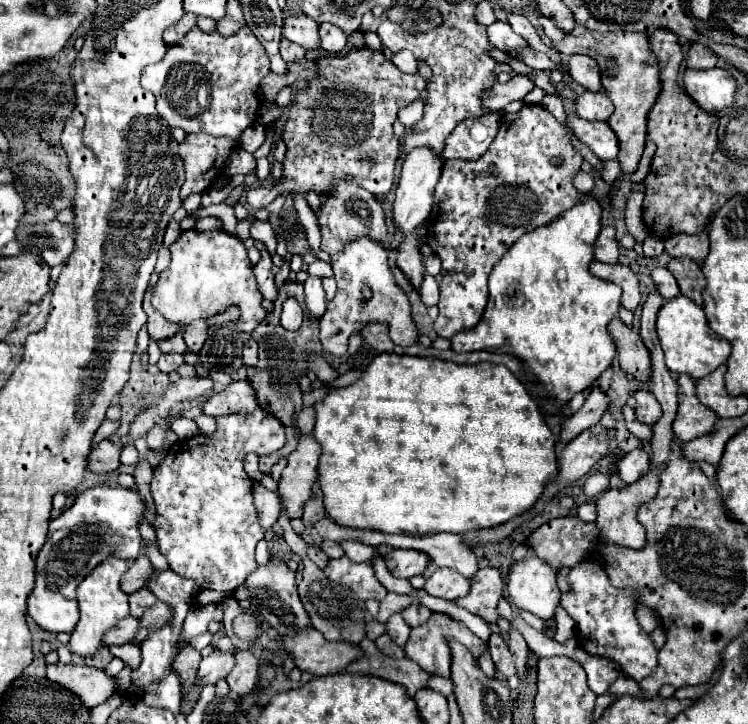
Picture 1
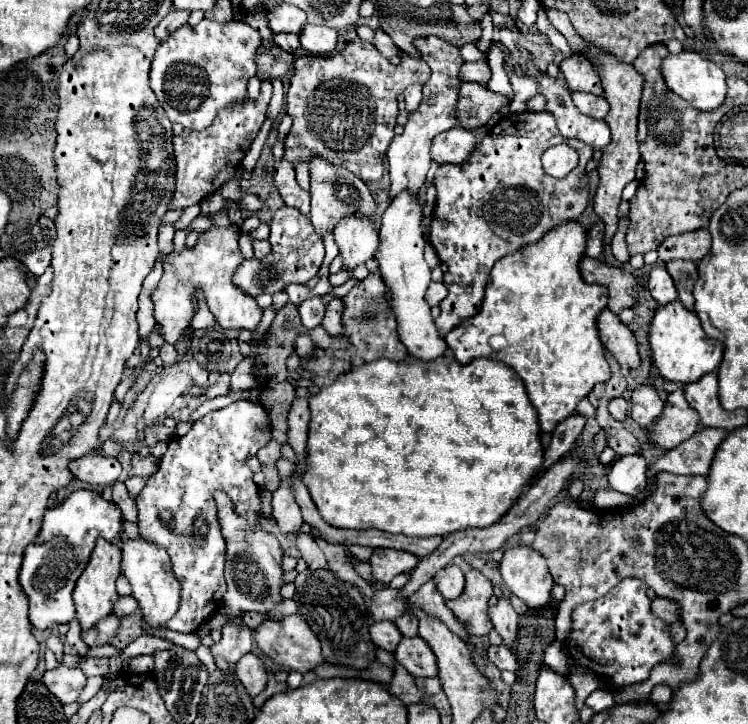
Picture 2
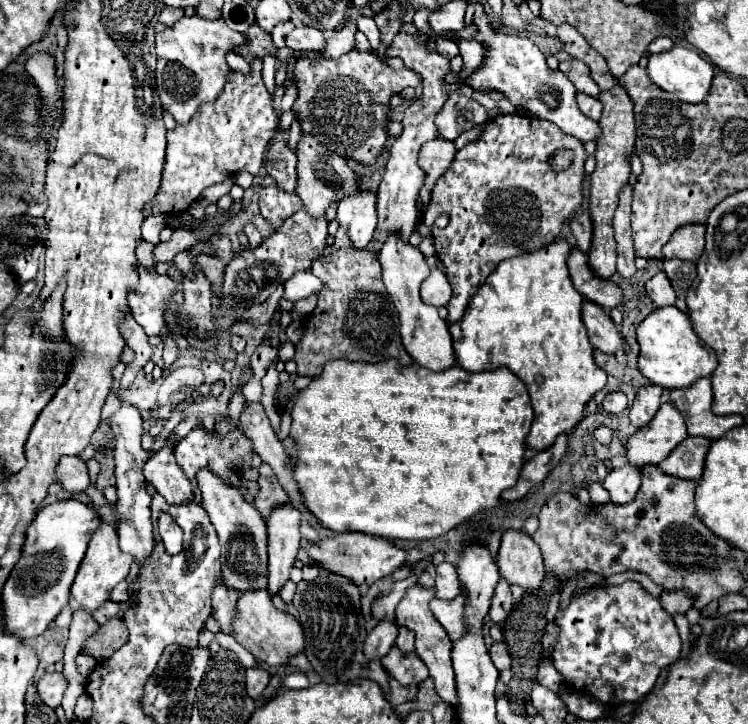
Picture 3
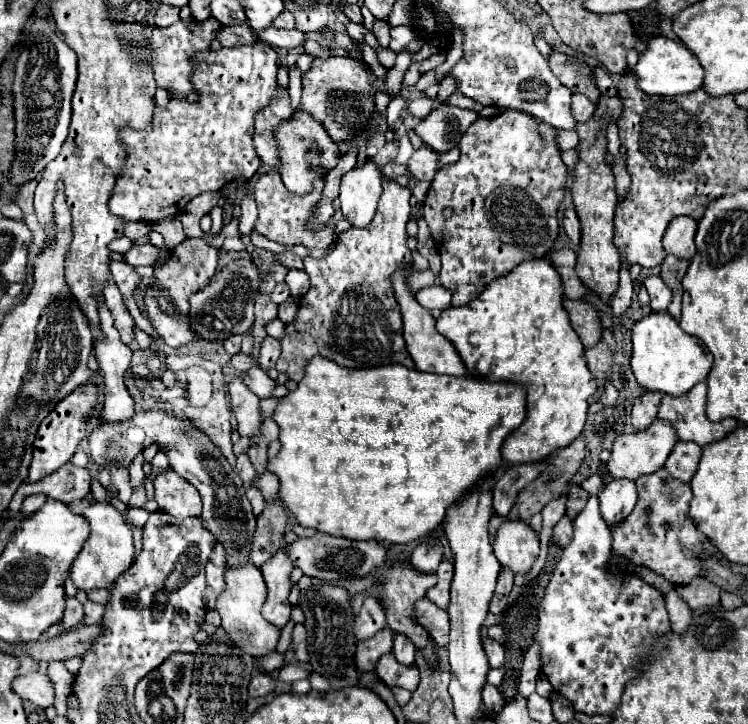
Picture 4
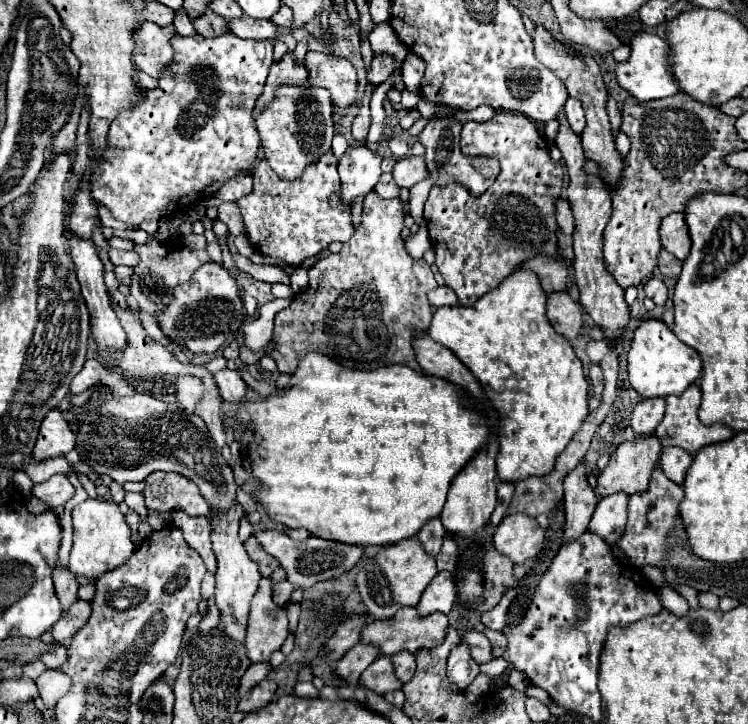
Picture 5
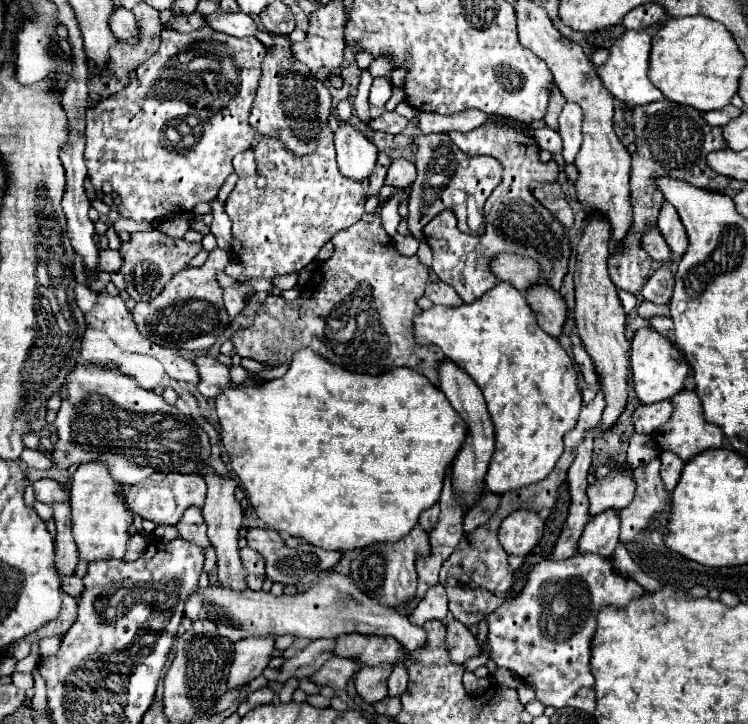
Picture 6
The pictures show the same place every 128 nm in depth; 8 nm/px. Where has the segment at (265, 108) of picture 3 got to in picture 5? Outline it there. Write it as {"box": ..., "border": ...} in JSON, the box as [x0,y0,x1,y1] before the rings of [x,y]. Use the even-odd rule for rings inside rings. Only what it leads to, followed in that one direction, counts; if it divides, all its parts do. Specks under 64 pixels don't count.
{"box":[92,32,274,224],"border":[[[226,32],[218,38],[202,38],[198,34],[188,38],[176,36],[172,48],[172,62],[164,70],[164,76],[158,76],[158,86],[146,90],[146,96],[138,106],[116,116],[108,130],[106,150],[96,156],[98,162],[92,168],[93,198],[106,204],[118,220],[128,224],[142,224],[144,220],[161,220],[176,215],[181,206],[214,194],[228,178],[236,176],[238,170],[250,170],[258,158],[260,136],[254,128],[252,112],[274,62],[272,44],[266,40],[242,40]],[[204,64],[212,66],[212,74],[206,74],[214,80],[214,86],[204,84]]]}

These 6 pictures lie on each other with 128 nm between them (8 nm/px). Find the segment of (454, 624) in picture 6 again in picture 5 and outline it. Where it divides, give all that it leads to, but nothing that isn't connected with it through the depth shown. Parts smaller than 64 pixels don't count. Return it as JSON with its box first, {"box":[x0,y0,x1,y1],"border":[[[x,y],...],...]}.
{"box":[460,630,492,664],"border":[[[468,630],[468,632],[462,632],[460,640],[464,644],[468,644],[468,648],[472,650],[472,658],[478,662],[478,664],[484,664],[492,658],[492,652],[490,652],[490,642],[488,638],[478,632],[478,630]]]}

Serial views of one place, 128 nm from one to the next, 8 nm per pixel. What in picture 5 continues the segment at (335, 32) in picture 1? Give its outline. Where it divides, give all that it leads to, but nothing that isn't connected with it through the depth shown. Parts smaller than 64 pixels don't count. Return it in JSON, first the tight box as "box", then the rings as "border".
{"box":[228,16,276,40],"border":[[[248,16],[228,20],[228,30],[234,36],[250,38],[250,40],[274,40],[276,38],[276,26],[270,20],[252,20]]]}

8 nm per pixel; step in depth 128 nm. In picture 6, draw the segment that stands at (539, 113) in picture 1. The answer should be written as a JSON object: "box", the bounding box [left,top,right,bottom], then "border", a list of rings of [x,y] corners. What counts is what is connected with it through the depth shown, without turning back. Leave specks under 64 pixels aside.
{"box":[424,124,570,304],"border":[[[484,124],[470,132],[448,132],[450,140],[468,156],[494,156],[504,172],[502,182],[496,186],[494,194],[484,204],[484,218],[486,218],[486,232],[482,236],[468,236],[456,228],[456,216],[450,210],[440,212],[432,222],[424,228],[424,238],[434,252],[432,270],[438,274],[440,280],[450,284],[458,296],[470,304],[478,300],[484,292],[498,284],[496,276],[490,272],[490,260],[500,252],[514,252],[520,256],[528,256],[540,264],[540,276],[548,282],[554,290],[560,290],[562,280],[568,272],[568,258],[570,258],[570,240],[566,228],[530,194],[528,184],[532,180],[538,182],[556,182],[560,168],[554,160],[540,162],[540,148],[532,136],[522,134],[514,126],[496,126]]]}

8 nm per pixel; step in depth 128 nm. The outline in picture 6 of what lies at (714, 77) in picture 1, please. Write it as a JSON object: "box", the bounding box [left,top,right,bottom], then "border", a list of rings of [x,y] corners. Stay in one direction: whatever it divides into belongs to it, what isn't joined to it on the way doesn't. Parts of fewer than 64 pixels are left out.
{"box":[596,30,664,106],"border":[[[628,30],[624,32],[612,46],[610,46],[610,54],[608,60],[596,68],[596,74],[600,78],[600,82],[608,88],[608,92],[618,98],[620,102],[624,102],[626,106],[640,106],[640,104],[650,104],[656,102],[660,98],[664,98],[660,94],[660,90],[648,80],[648,58],[650,58],[650,36],[646,32],[636,32],[636,30]]]}

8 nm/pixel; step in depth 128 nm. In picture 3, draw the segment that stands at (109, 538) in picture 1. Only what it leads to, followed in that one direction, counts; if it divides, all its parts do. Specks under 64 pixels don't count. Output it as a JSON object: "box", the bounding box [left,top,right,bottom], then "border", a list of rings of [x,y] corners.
{"box":[2,500,100,640],"border":[[[58,500],[44,506],[28,526],[20,560],[14,564],[2,592],[4,632],[20,640],[44,634],[70,600],[70,586],[86,554],[92,532],[100,518],[88,504],[78,500]]]}

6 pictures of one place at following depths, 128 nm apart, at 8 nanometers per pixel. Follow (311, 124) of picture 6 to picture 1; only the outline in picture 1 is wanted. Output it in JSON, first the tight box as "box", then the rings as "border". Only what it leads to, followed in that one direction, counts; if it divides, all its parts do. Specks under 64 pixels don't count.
{"box":[316,182,388,254],"border":[[[336,182],[336,188],[332,188],[332,192],[328,194],[328,200],[320,204],[316,224],[322,234],[320,248],[328,254],[340,252],[346,242],[358,236],[370,236],[372,240],[382,240],[388,234],[384,210],[378,204],[378,200],[358,184],[344,184],[344,182]]]}

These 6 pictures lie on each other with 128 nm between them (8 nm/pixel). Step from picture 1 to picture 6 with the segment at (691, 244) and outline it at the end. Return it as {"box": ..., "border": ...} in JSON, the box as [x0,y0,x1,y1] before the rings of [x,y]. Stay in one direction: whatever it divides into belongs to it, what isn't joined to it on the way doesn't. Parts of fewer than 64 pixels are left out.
{"box":[658,202,688,258],"border":[[[668,202],[662,204],[660,214],[658,214],[658,228],[666,240],[666,244],[672,250],[674,258],[680,258],[686,252],[688,246],[688,238],[686,238],[686,230],[680,222],[680,216],[676,212],[676,208]]]}

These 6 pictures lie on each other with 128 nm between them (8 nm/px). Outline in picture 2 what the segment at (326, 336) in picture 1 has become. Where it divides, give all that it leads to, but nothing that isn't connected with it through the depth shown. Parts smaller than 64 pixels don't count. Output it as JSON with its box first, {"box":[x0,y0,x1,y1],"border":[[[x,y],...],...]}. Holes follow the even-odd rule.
{"box":[322,216,378,336],"border":[[[344,216],[334,228],[334,238],[344,260],[344,268],[356,268],[370,260],[378,248],[378,224],[362,216]],[[334,298],[330,304],[328,304],[328,308],[326,308],[326,316],[324,316],[324,320],[322,320],[322,326],[324,326],[324,330],[330,334],[330,336],[340,336],[342,334],[342,318],[340,318],[340,314],[342,314],[342,300],[340,298]]]}

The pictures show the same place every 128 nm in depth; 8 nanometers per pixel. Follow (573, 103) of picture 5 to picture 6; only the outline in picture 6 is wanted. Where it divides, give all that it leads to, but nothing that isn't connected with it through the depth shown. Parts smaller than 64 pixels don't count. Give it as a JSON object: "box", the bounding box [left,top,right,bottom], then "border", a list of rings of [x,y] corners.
{"box":[558,104,582,162],"border":[[[564,104],[560,116],[558,116],[558,134],[562,138],[562,156],[566,162],[574,162],[574,156],[582,142],[582,110],[578,104]]]}

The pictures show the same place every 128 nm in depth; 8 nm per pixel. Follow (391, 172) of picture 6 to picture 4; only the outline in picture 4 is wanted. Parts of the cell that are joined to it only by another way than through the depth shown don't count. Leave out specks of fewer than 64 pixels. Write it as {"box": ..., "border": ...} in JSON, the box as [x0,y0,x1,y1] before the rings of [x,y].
{"box":[406,146,440,182],"border":[[[422,146],[420,150],[416,150],[416,152],[412,154],[412,158],[410,158],[408,164],[406,164],[410,176],[416,178],[416,180],[426,180],[426,182],[430,182],[430,180],[434,178],[434,174],[436,174],[438,158],[440,158],[440,154],[436,154],[436,152],[432,152],[430,148]]]}

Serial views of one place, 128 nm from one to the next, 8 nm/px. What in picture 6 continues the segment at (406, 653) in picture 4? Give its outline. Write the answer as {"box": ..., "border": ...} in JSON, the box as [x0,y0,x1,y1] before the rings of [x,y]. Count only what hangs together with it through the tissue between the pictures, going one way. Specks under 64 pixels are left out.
{"box":[388,664,408,696],"border":[[[396,664],[390,678],[388,678],[388,696],[402,696],[408,686],[408,672],[404,666]]]}

